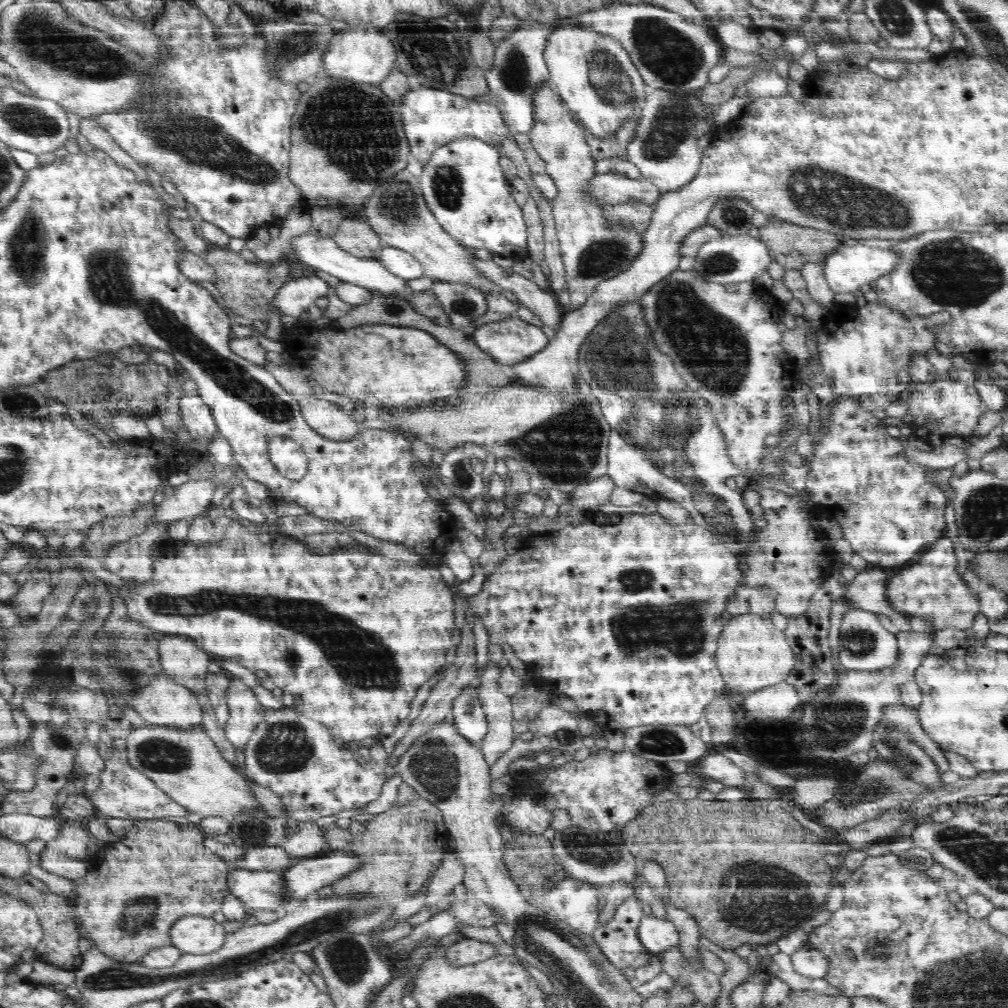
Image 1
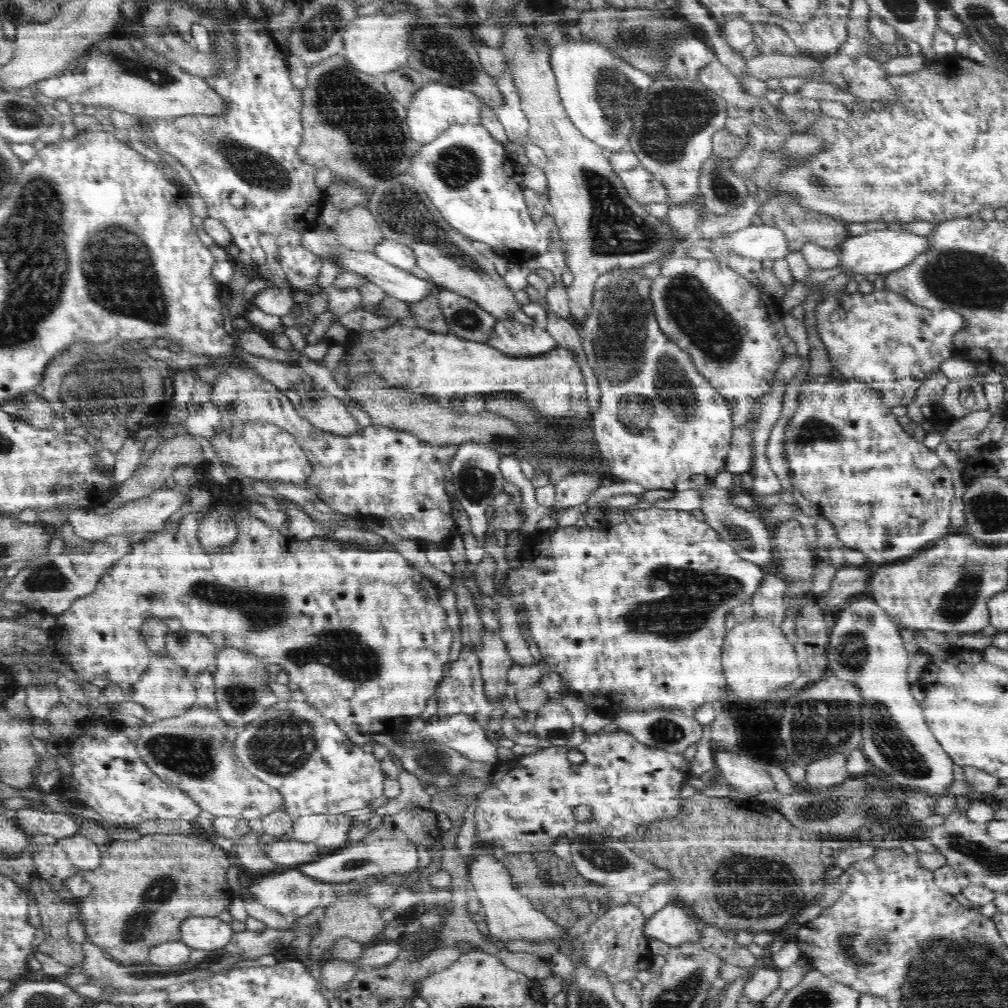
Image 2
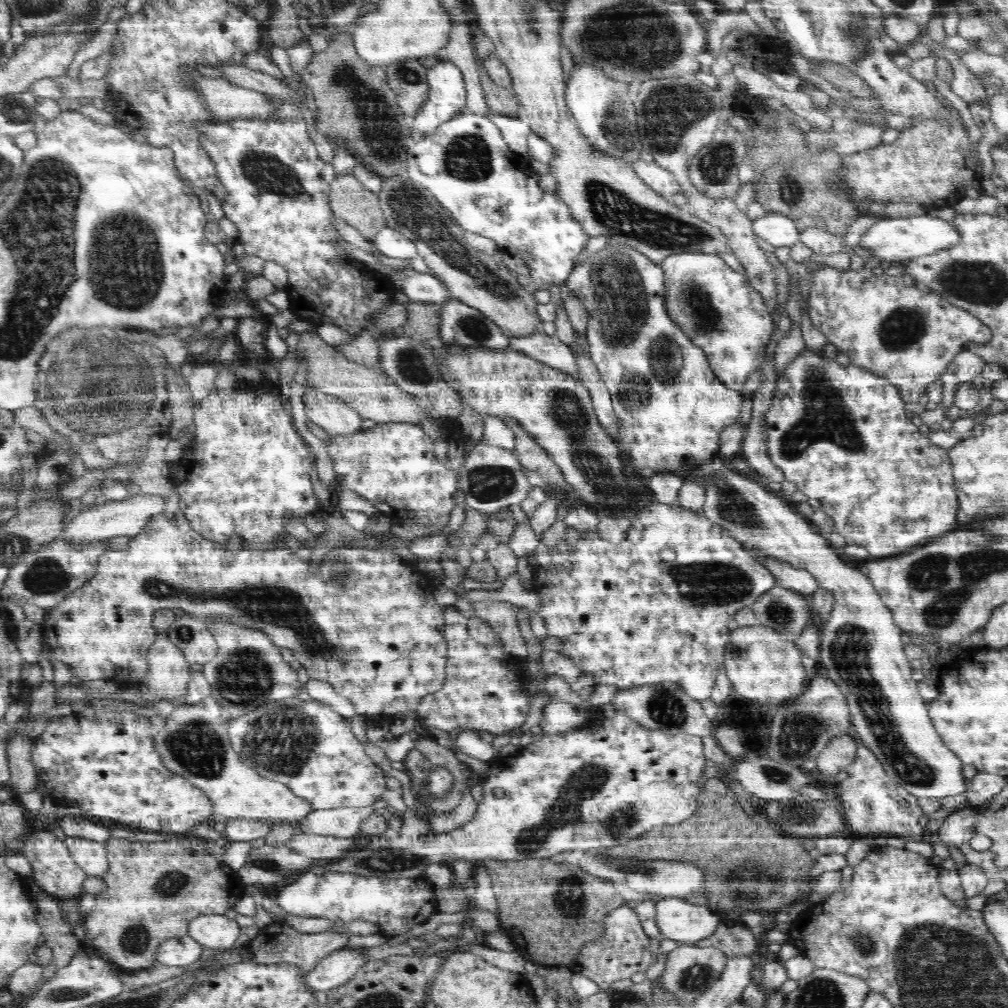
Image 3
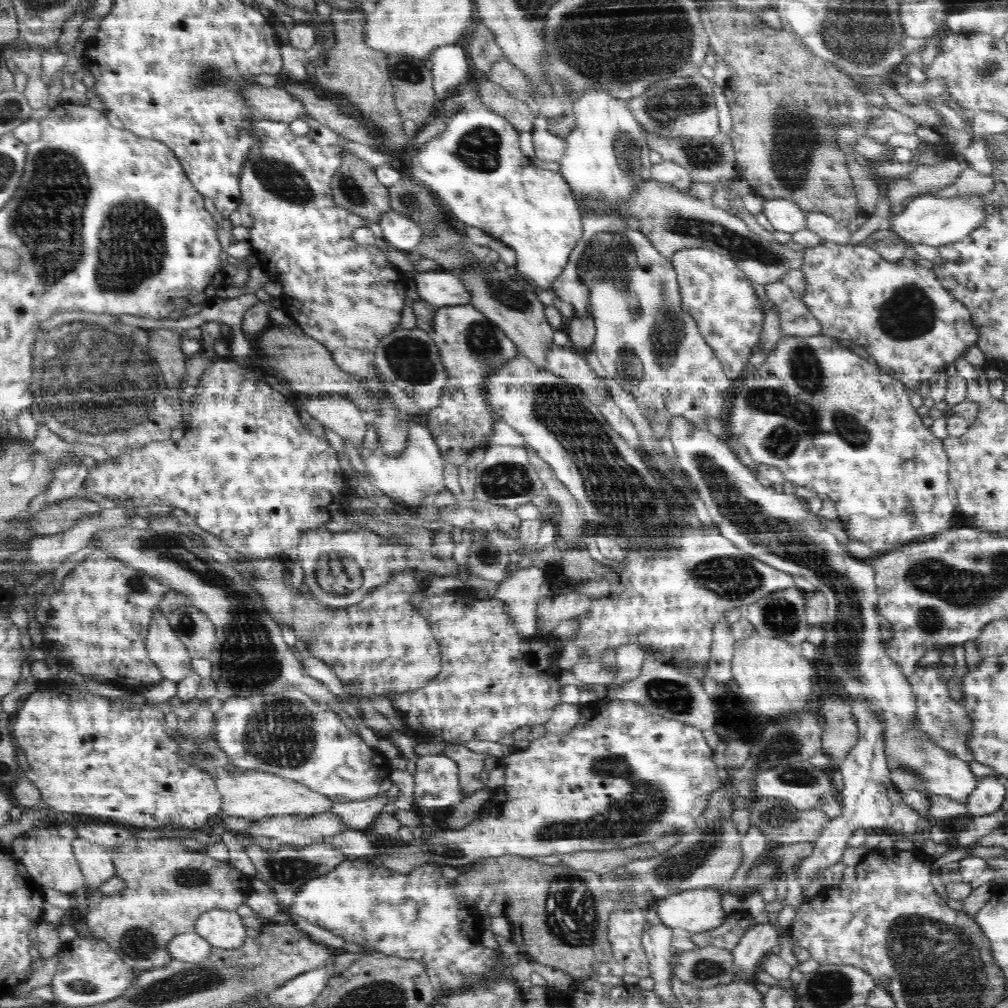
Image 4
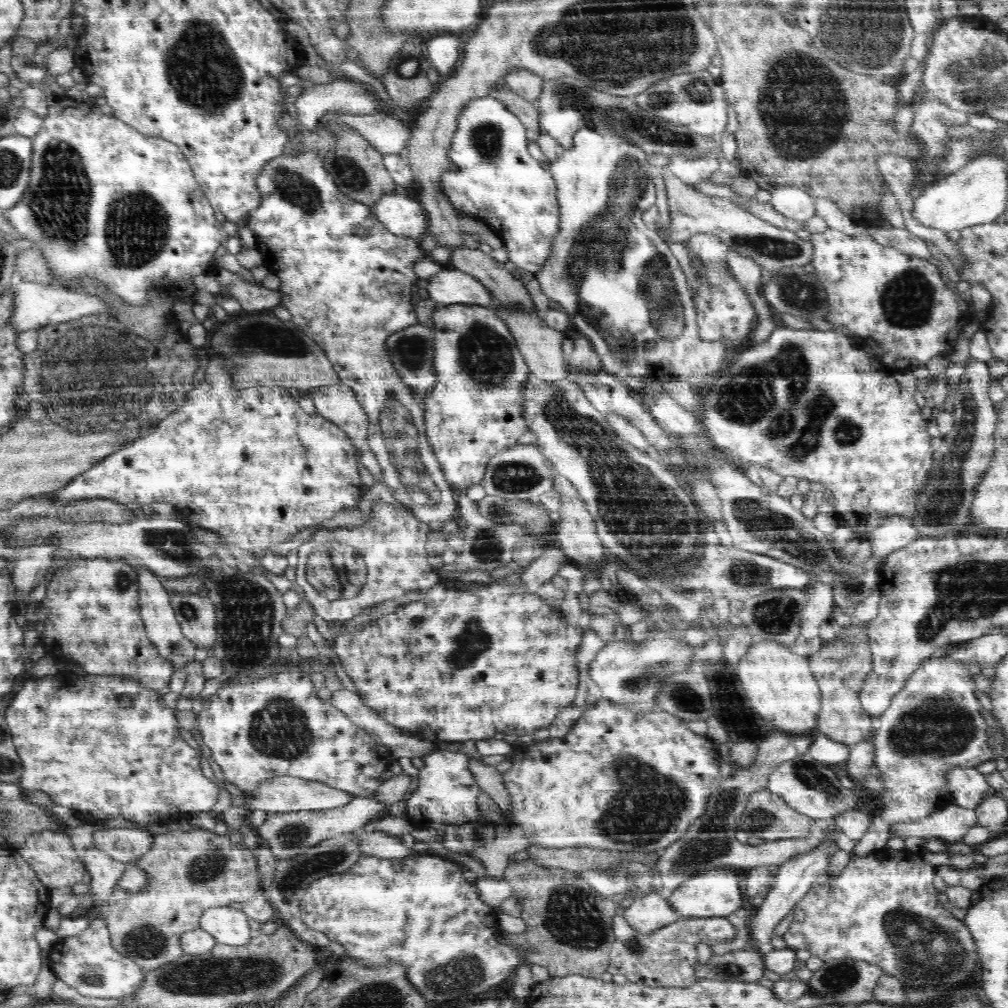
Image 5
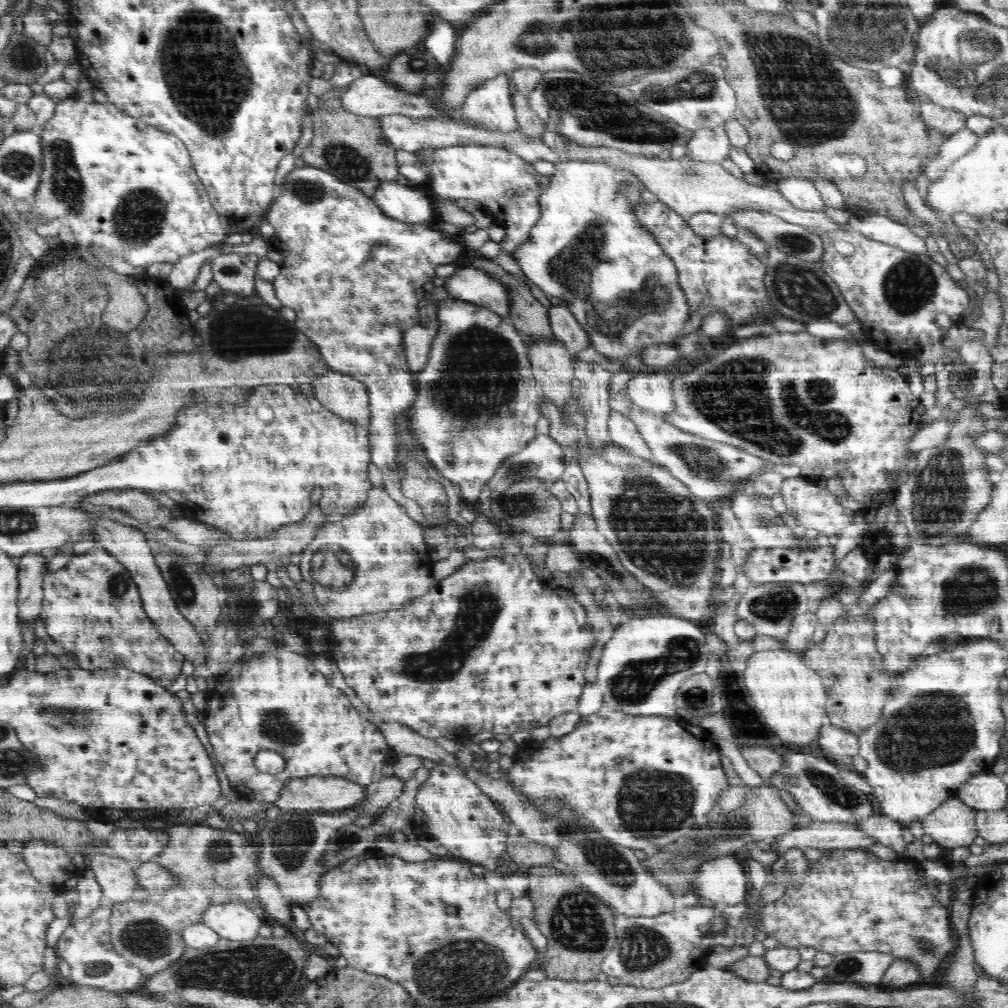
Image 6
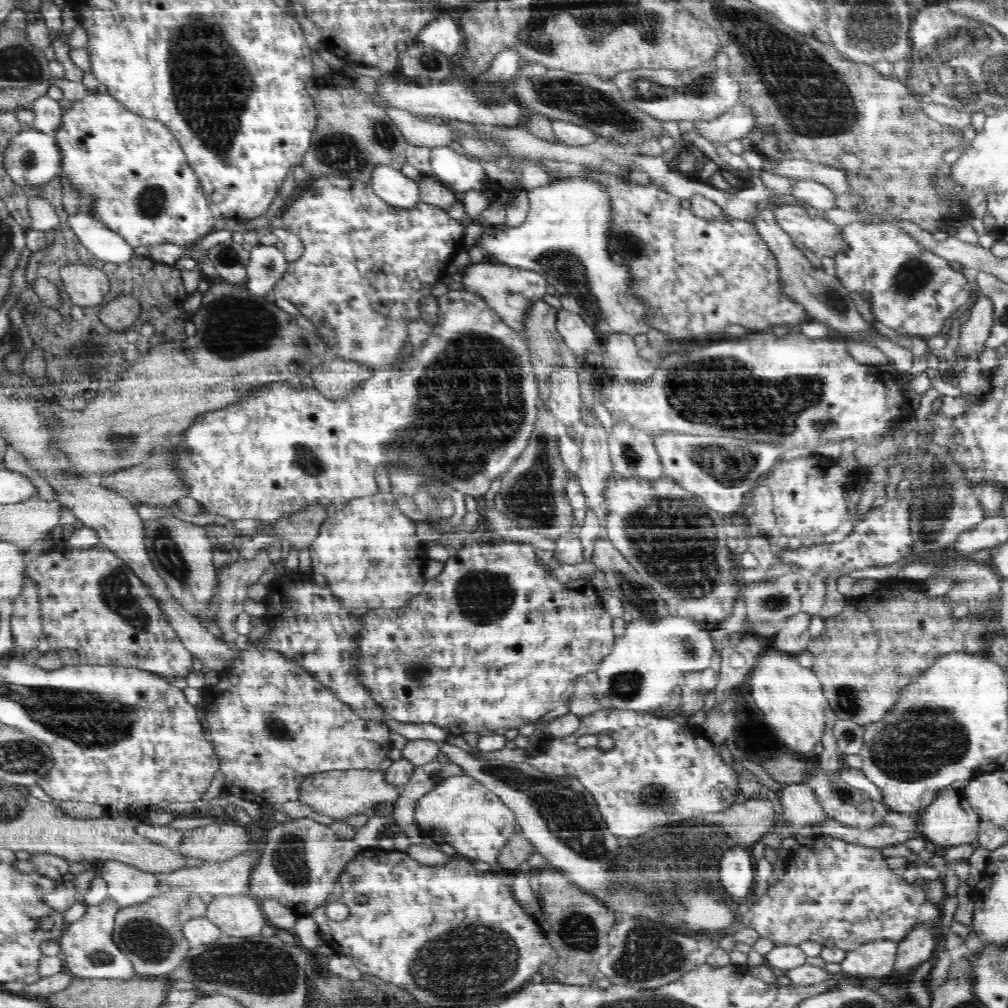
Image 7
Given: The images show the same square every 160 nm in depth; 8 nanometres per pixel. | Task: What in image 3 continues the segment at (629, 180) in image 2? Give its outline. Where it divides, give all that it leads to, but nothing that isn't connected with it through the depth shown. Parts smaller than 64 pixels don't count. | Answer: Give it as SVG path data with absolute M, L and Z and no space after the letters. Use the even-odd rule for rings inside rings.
M640 160L630 165L634 169L634 174L658 195L670 199L671 196L680 192L674 175L658 166L654 161L646 163Z

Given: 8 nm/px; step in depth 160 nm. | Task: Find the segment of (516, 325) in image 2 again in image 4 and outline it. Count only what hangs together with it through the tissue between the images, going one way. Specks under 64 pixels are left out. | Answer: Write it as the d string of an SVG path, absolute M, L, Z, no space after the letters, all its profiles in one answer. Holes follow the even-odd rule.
M552 343L545 354L547 370L557 374L582 389L582 392L596 406L610 397L603 377L598 376L587 360L570 346L562 347Z

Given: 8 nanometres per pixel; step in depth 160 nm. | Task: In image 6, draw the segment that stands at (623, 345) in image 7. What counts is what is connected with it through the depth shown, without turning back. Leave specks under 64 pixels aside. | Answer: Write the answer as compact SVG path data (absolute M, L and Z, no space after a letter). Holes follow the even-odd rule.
M650 371L632 375L627 386L629 400L636 408L641 408L660 417L676 410L674 391L672 391L673 374Z

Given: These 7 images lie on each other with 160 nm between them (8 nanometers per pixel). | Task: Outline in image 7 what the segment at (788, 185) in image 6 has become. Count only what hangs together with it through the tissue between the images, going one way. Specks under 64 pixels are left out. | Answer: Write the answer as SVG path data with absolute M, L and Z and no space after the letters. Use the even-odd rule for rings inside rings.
M795 179L792 183L792 196L800 203L817 211L830 210L836 206L834 192L812 179Z

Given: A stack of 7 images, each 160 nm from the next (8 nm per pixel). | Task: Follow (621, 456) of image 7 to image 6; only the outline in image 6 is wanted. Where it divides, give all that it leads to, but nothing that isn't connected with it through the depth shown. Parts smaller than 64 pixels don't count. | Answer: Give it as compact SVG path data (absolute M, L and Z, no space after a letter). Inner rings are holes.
M611 410L607 427L610 431L610 442L628 451L630 455L648 461L652 460L653 452L651 448L646 444L636 425L629 418L615 410Z

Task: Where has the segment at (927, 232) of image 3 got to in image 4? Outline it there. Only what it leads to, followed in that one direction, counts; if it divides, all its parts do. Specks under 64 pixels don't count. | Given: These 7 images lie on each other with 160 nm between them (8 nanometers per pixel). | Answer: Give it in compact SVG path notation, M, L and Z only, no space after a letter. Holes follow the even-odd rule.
M934 192L923 193L922 195L914 196L907 200L904 210L897 215L892 215L888 228L892 230L895 236L910 245L925 244L926 246L944 246L966 238L970 234L970 231L980 226L980 223L986 218L985 210L987 208L988 206L984 203L984 195L967 195L944 200L936 197Z

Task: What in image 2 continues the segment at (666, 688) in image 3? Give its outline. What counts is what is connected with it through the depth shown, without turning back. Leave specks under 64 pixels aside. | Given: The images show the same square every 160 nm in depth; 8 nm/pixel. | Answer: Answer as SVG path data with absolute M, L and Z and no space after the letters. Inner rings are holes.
M622 706L622 710L618 713L620 718L613 718L614 722L618 722L620 730L625 730L634 736L634 738L649 746L650 748L659 748L672 754L682 754L684 750L688 750L690 746L697 744L702 738L702 727L694 716L686 716L679 710L670 710L669 708L658 708L658 710L646 710L646 712L636 712L628 710Z

